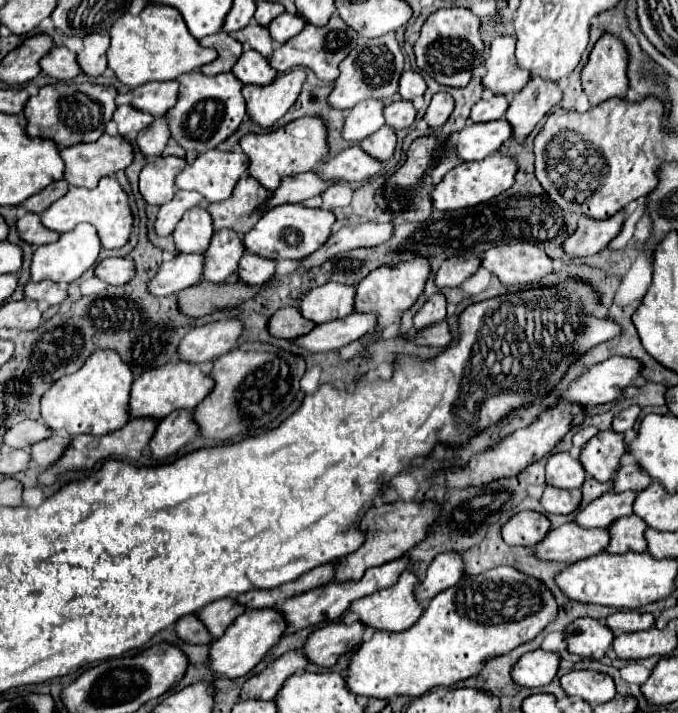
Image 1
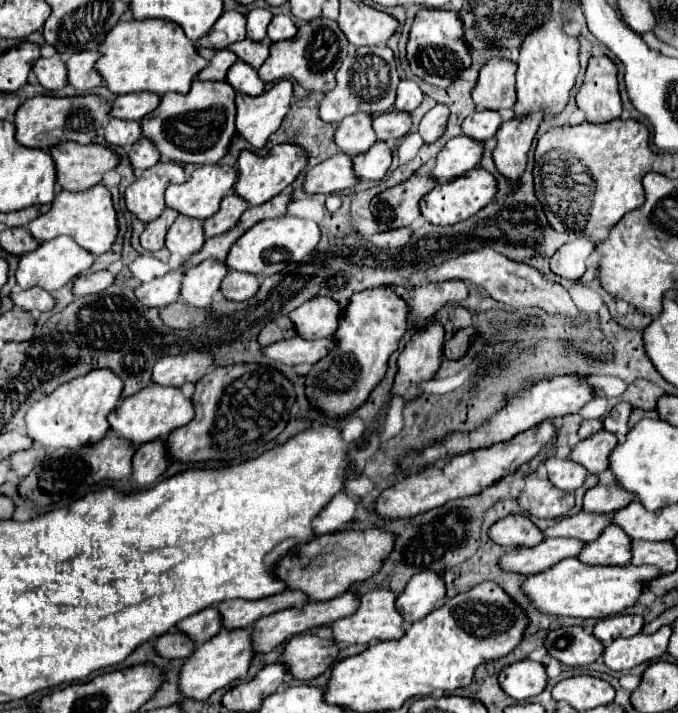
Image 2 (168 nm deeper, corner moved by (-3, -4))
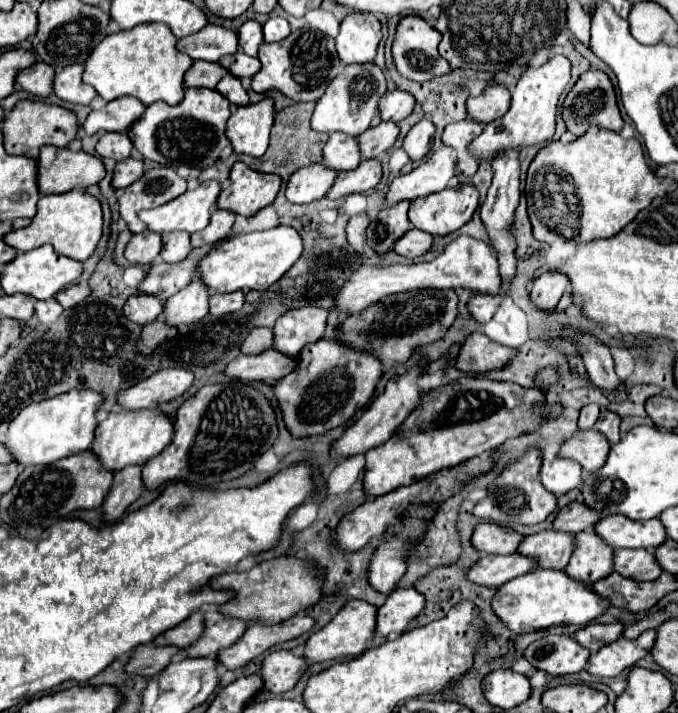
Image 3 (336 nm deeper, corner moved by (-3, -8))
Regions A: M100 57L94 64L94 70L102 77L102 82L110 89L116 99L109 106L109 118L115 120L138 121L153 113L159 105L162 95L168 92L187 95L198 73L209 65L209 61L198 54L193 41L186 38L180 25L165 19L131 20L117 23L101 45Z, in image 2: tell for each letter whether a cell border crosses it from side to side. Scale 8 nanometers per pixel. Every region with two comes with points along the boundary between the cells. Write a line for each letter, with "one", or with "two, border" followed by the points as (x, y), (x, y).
A: two, border (161, 95), (149, 91), (138, 91), (127, 92), (117, 96)

